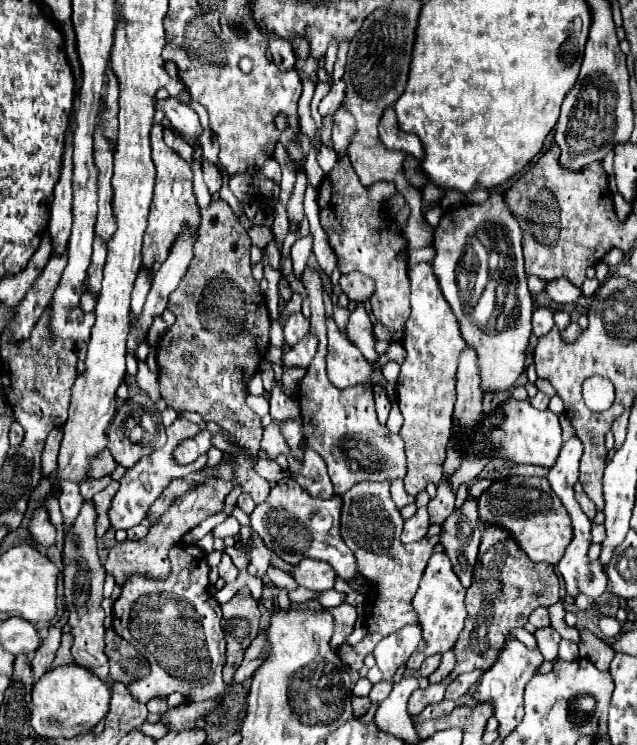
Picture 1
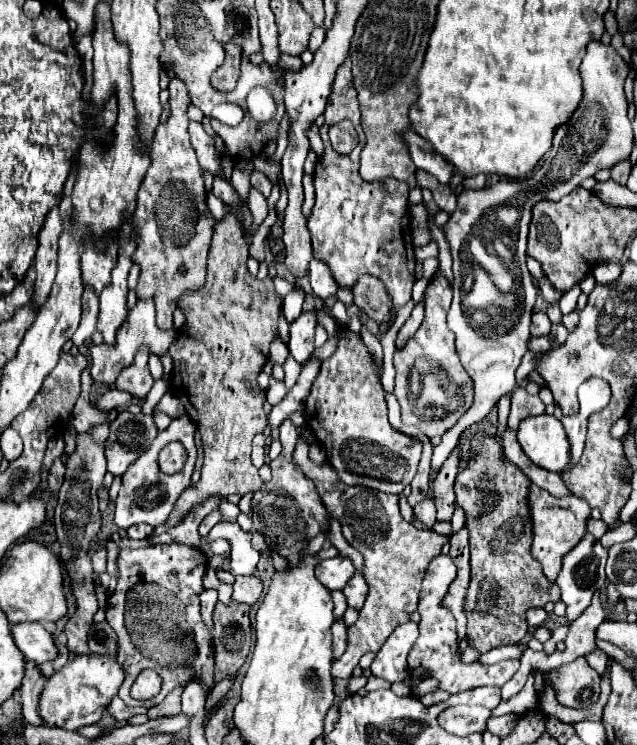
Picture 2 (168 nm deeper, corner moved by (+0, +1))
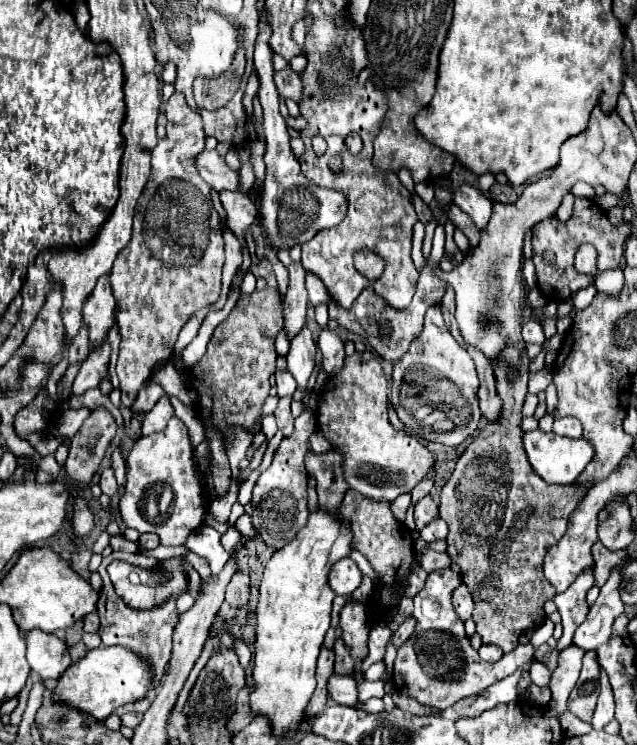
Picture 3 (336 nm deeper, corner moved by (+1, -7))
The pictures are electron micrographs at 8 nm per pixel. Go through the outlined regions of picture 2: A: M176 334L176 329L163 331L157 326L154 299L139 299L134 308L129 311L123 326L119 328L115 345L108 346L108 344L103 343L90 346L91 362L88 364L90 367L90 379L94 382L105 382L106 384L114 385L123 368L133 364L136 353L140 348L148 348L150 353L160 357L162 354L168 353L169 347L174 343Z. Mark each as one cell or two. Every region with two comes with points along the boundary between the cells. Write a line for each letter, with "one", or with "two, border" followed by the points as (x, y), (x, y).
A: one

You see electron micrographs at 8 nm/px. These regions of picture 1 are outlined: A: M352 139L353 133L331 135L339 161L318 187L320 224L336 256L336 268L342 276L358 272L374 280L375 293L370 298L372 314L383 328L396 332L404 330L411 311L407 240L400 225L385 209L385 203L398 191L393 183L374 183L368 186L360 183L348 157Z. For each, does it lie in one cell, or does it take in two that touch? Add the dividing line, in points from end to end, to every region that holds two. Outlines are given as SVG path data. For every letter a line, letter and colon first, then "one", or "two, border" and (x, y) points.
A: one

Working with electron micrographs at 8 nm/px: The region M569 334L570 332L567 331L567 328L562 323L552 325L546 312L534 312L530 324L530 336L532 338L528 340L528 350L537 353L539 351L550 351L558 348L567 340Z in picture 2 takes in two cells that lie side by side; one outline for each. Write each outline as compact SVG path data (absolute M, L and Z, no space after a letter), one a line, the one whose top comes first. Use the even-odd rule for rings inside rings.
M534 312L530 324L530 336L547 336L547 333L550 332L551 325L552 323L549 321L546 312Z
M562 323L551 325L547 336L532 337L528 340L528 350L537 353L539 351L550 351L558 348L567 340L570 332Z

